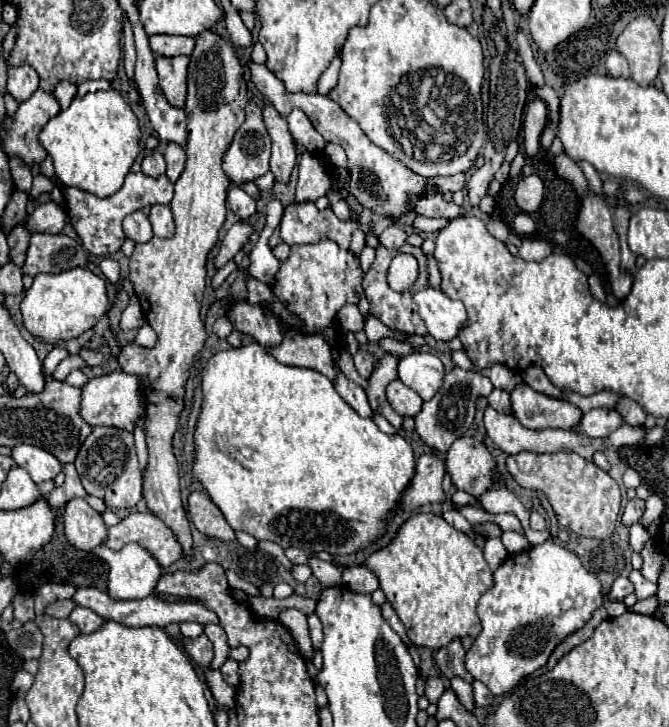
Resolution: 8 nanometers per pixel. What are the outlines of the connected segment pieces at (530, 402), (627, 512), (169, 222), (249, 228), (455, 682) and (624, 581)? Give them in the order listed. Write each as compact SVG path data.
M524 382L512 390L512 410L518 422L530 430L572 430L578 426L578 420L582 420L582 410L572 402L550 398L542 392L536 392Z
M638 498L630 500L630 502L626 504L626 508L624 508L622 524L624 524L626 528L630 528L630 526L642 516L642 512L644 512L644 500L638 500Z
M154 204L150 208L148 220L152 224L154 236L158 236L158 238L170 238L174 234L174 218L172 218L172 212L170 212L168 206Z
M246 220L242 222L236 222L224 236L222 240L222 246L220 246L220 252L216 256L216 268L222 268L226 262L230 262L236 252L250 240L250 236L254 234L254 226Z
M454 676L452 680L450 680L450 686L452 686L452 690L456 692L456 696L458 696L458 700L468 708L468 710L474 710L474 696L472 696L472 686L468 684L468 682L464 682L462 678L458 678L458 676Z
M618 578L618 580L612 584L610 592L604 596L604 600L622 600L622 598L628 596L630 592L634 592L632 582L630 582L628 578Z

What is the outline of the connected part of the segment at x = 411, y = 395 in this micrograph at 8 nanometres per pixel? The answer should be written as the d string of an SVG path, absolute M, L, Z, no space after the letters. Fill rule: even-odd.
M400 380L388 384L386 394L388 394L388 402L400 416L416 416L422 410L424 400L414 390L404 386Z

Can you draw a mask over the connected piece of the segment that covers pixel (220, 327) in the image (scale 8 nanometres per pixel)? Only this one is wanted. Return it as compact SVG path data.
M218 318L218 320L214 322L214 334L216 334L218 338L226 338L230 332L232 332L232 322L230 322L228 318Z

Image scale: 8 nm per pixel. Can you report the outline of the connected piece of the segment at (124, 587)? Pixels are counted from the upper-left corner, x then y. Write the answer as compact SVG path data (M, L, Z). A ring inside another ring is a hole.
M128 544L118 552L96 546L94 554L110 566L108 596L112 600L138 600L154 592L162 570L152 554L140 544Z

